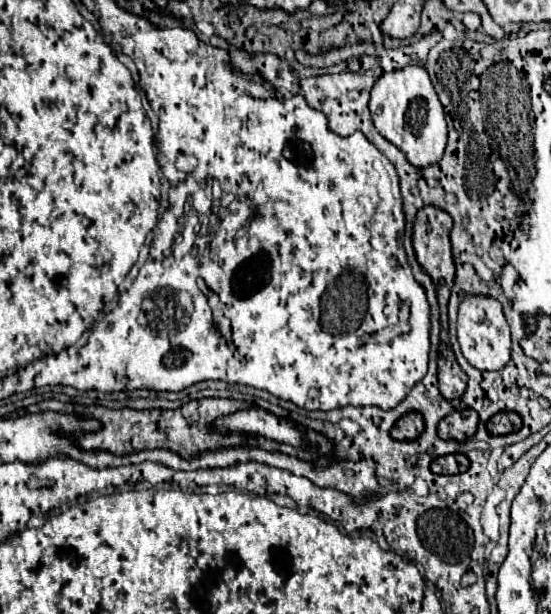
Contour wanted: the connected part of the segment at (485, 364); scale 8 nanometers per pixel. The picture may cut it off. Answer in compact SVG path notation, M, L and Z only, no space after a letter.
M467 295L459 305L457 319L459 347L465 359L481 371L499 371L511 359L511 331L509 323L501 311L501 303L487 295Z

